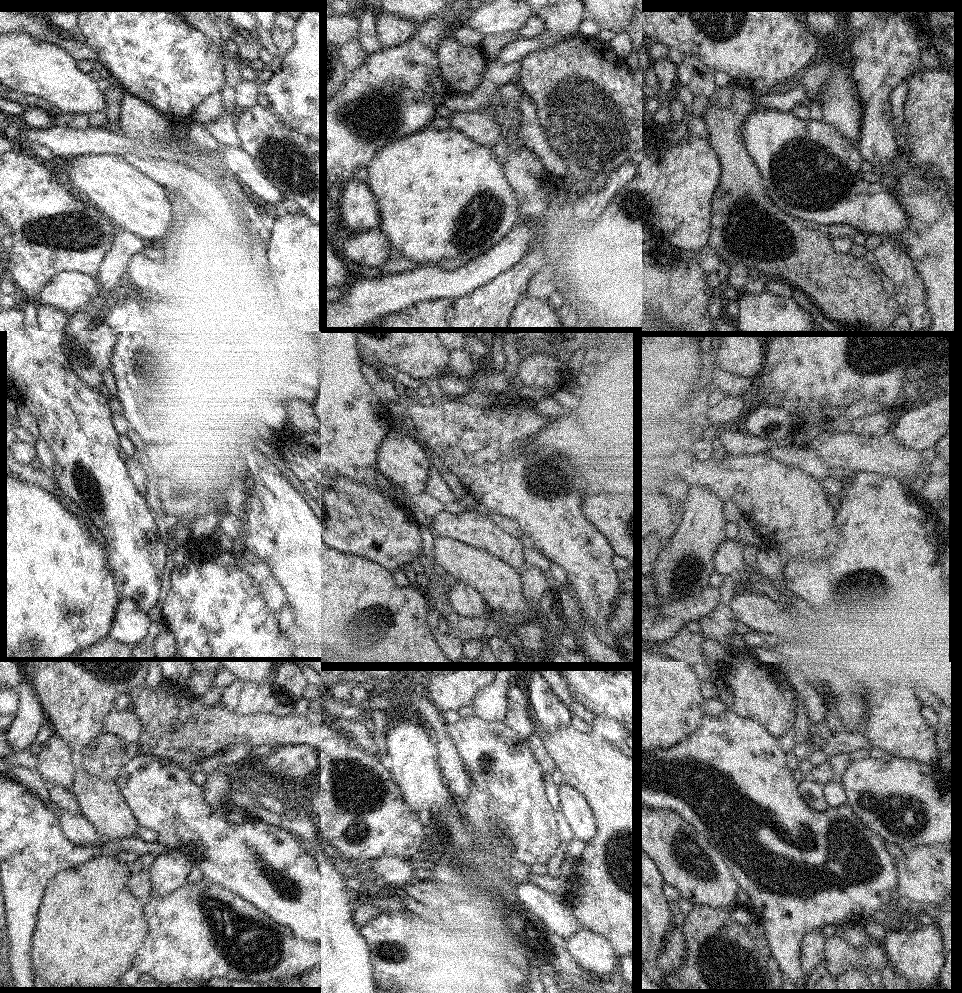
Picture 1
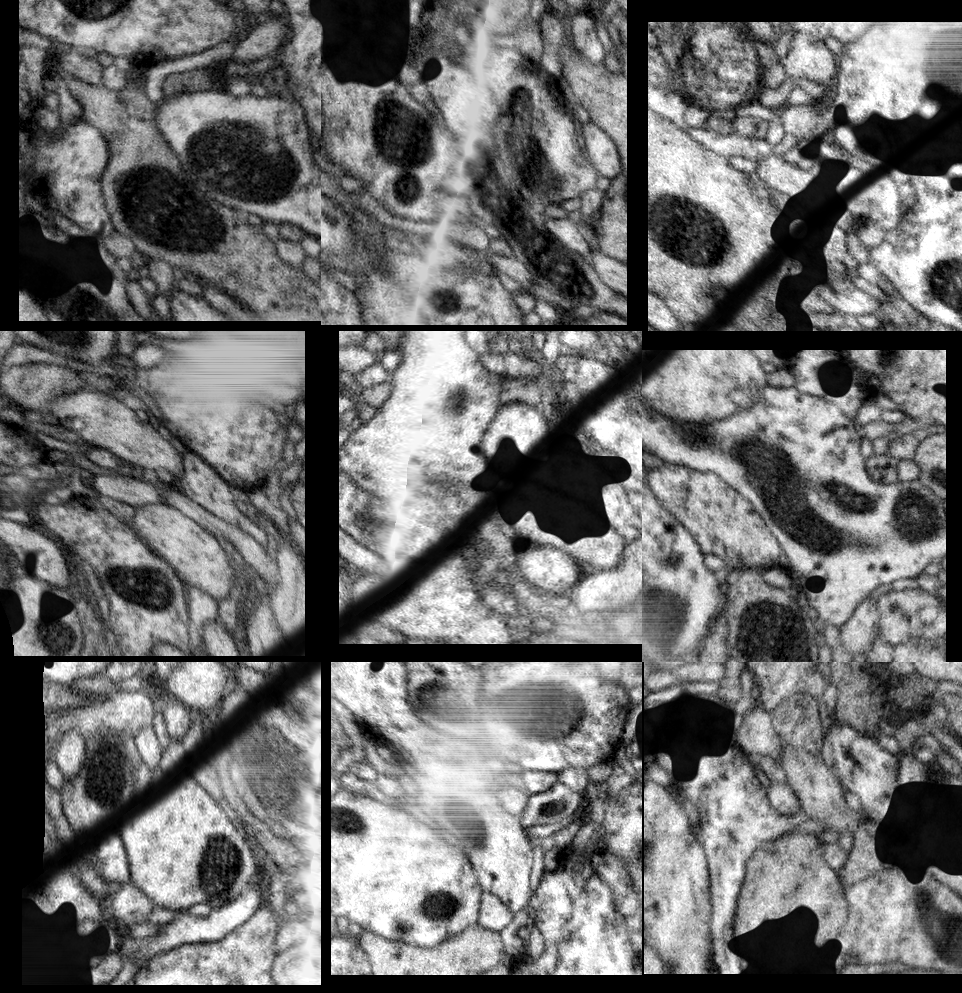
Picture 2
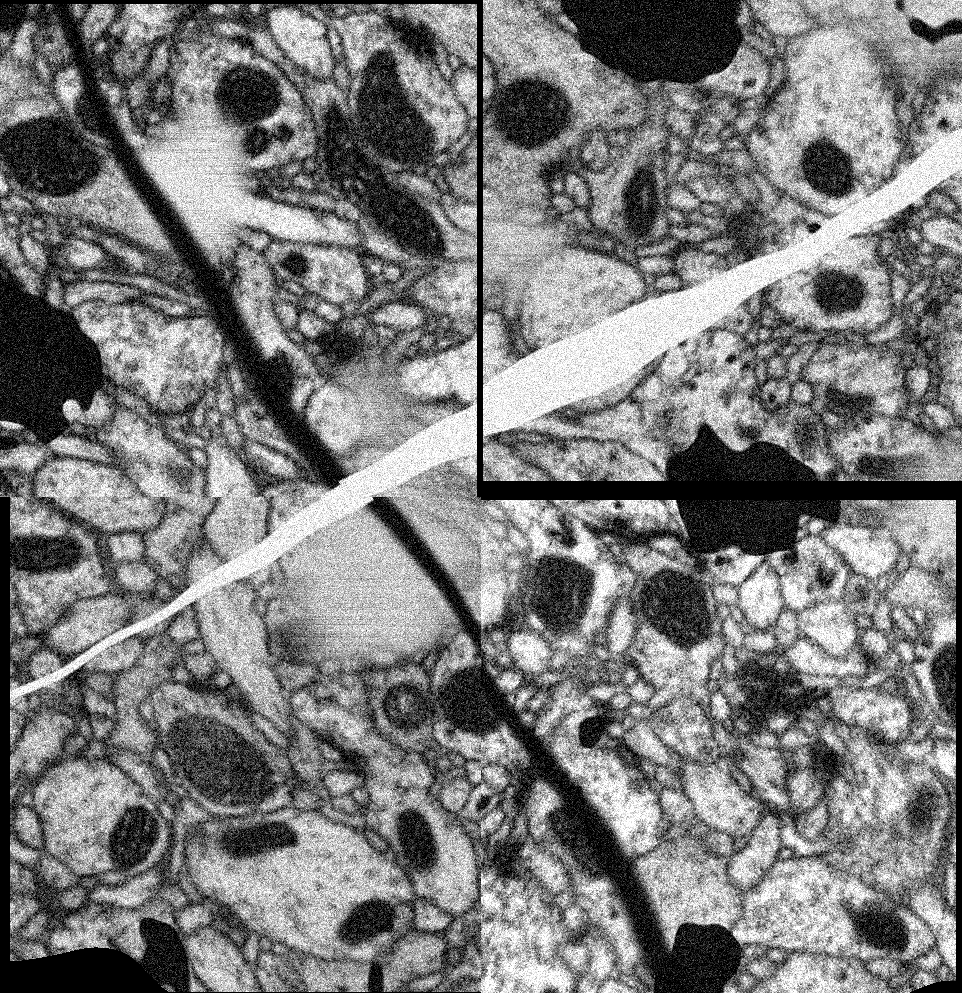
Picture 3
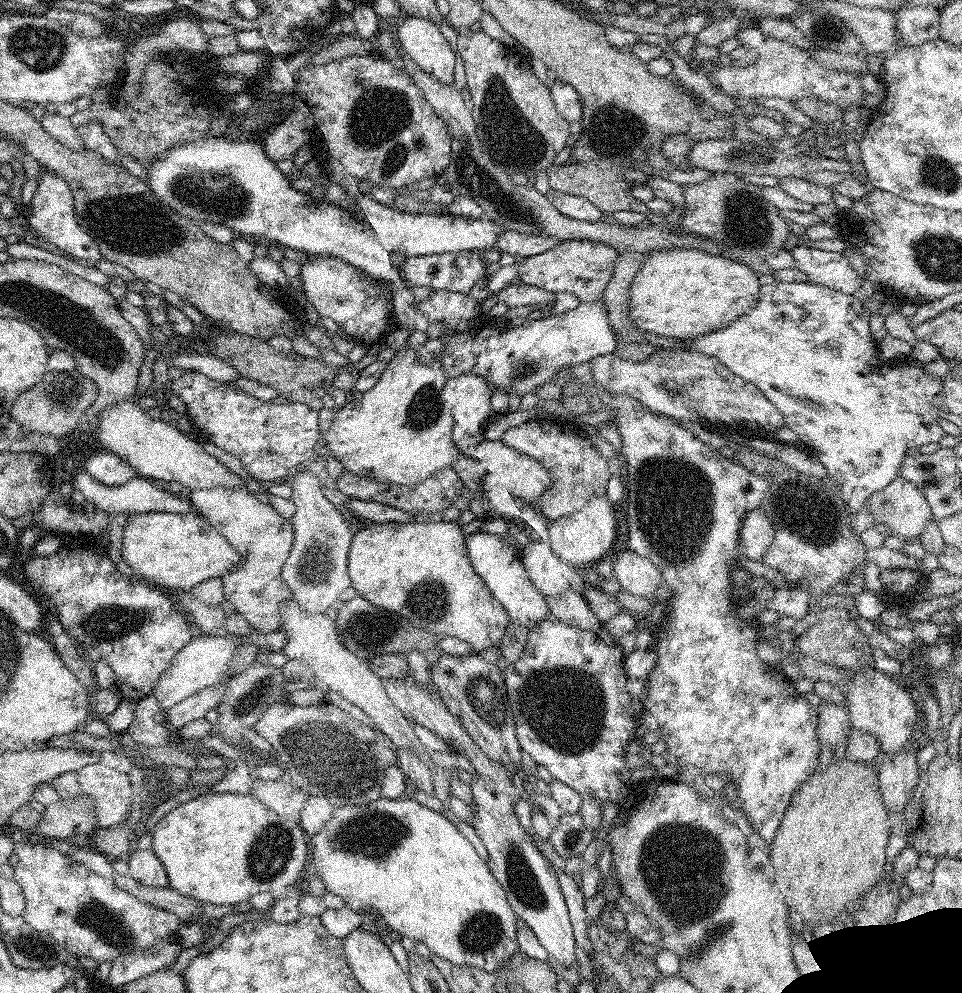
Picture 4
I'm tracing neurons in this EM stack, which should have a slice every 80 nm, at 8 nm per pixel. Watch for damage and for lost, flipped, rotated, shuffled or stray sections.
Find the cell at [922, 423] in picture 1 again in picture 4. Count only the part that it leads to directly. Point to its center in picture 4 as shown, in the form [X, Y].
[958, 20]

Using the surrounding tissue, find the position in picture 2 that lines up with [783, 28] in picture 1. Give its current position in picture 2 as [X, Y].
[195, 4]

